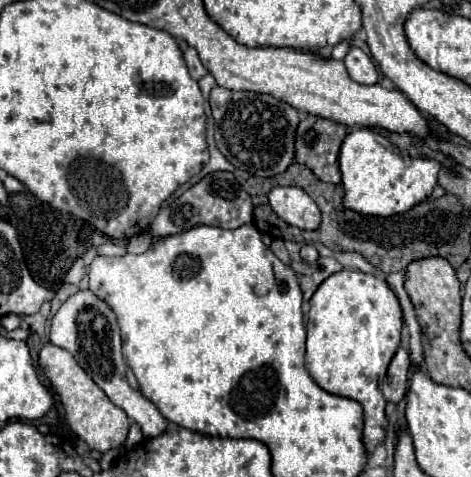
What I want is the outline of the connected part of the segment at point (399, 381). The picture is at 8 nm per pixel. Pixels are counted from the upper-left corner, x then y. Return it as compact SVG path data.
M399 348L389 364L387 376L383 380L383 396L387 402L397 404L405 392L407 392L407 378L409 378L409 368L411 368L411 360L409 360L409 352L405 348Z

